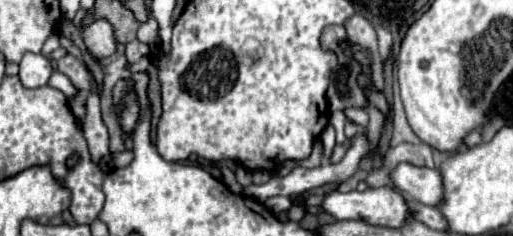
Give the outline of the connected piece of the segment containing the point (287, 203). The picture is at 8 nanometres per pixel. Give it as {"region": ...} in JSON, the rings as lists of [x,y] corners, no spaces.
{"region":[[[275,196],[265,201],[265,207],[273,214],[279,214],[287,211],[291,207],[291,201],[288,197]]]}

